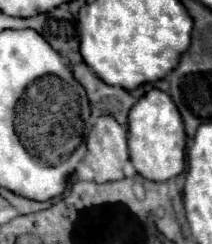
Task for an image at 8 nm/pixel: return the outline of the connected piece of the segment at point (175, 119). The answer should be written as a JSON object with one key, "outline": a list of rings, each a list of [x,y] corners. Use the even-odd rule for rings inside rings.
{"outline":[[[150,89],[128,115],[128,149],[134,169],[148,181],[168,181],[186,167],[186,133],[174,101],[160,89]],[[182,151],[182,167],[180,167]]]}

